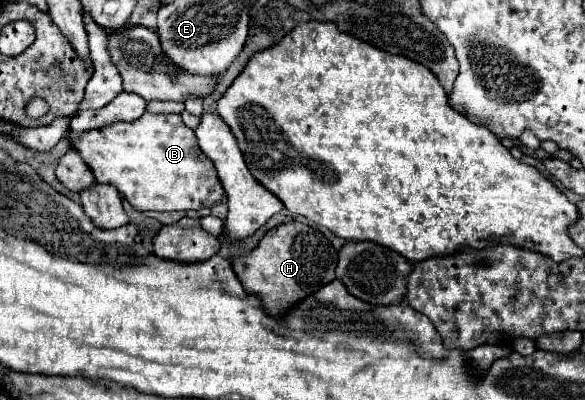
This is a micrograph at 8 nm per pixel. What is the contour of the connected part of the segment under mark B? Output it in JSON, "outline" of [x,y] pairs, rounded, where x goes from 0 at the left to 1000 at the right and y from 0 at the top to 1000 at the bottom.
{"outline":[[[250,278],[226,308],[195,308],[144,338],[123,333],[120,348],[123,363],[137,378],[140,398],[161,428],[164,458],[195,463],[232,528],[338,528],[345,518],[373,513],[383,493],[383,473],[366,428],[366,413],[359,398],[352,398],[352,388],[345,388],[332,328],[311,308],[308,288],[263,288]]]}

